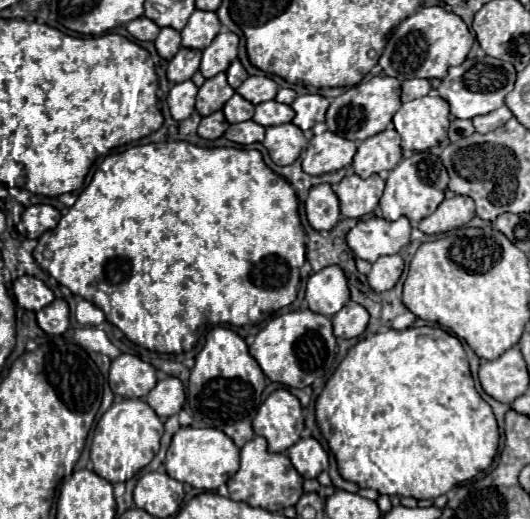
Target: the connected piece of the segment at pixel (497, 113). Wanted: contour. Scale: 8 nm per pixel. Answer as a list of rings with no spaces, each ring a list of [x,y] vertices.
[[[503,105],[503,107],[495,109],[495,111],[493,111],[493,113],[489,113],[489,115],[475,117],[475,119],[473,119],[473,127],[475,127],[475,131],[477,131],[477,133],[489,133],[489,131],[493,131],[493,129],[501,127],[501,125],[503,125],[505,121],[509,121],[511,117],[513,117],[511,109],[509,109],[507,105]]]

